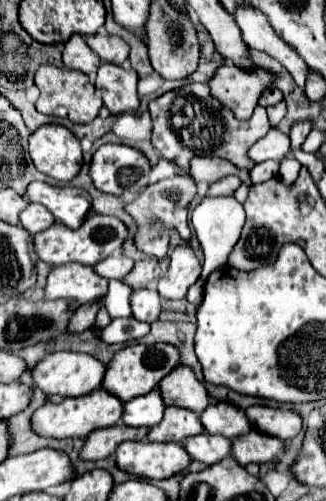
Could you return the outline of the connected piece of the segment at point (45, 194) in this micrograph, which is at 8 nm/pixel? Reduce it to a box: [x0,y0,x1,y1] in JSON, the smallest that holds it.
[27,181,91,229]

